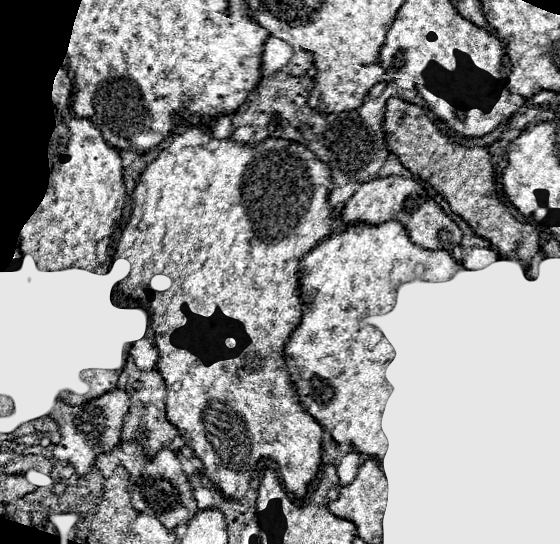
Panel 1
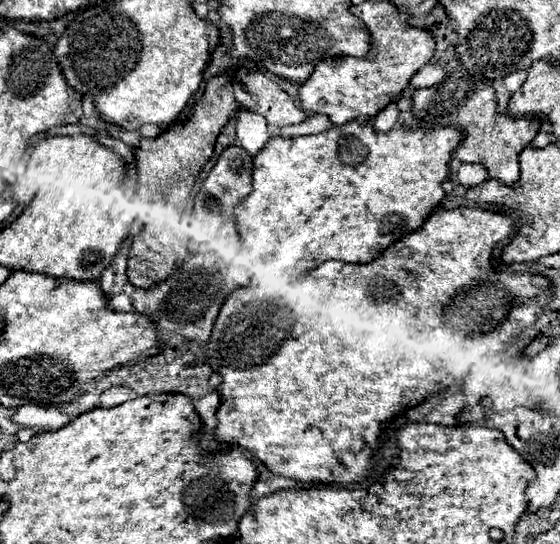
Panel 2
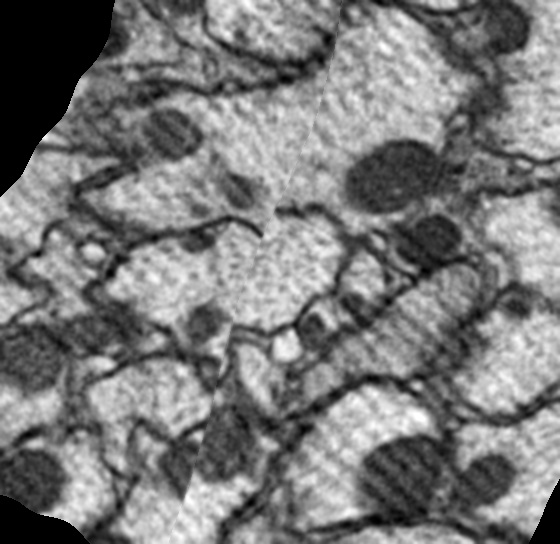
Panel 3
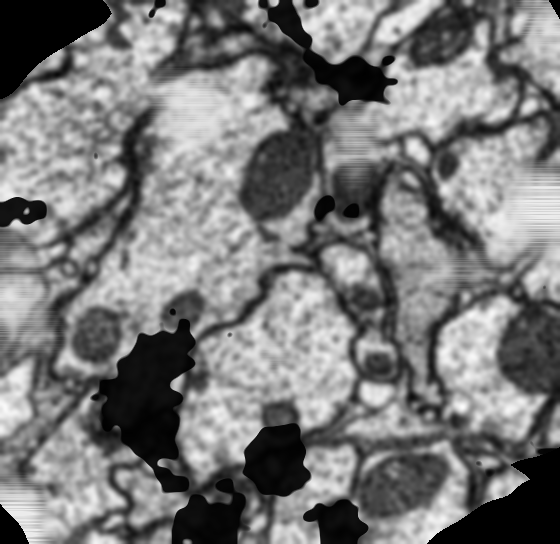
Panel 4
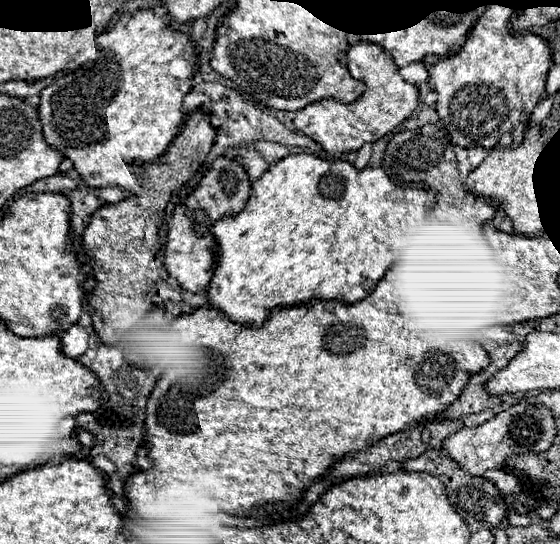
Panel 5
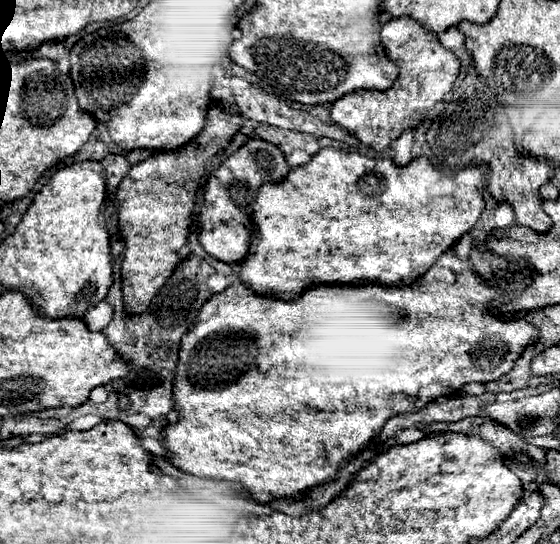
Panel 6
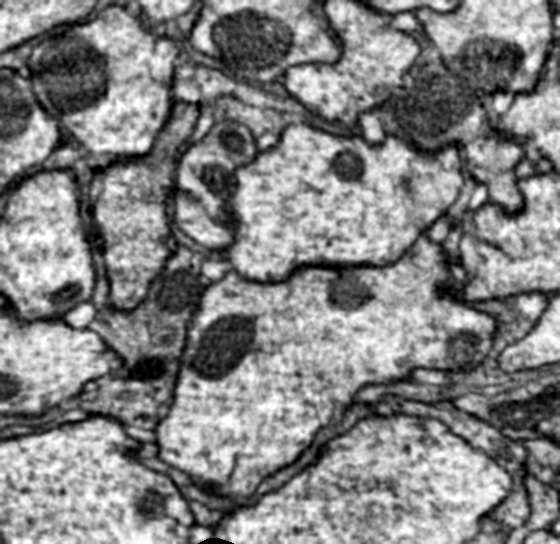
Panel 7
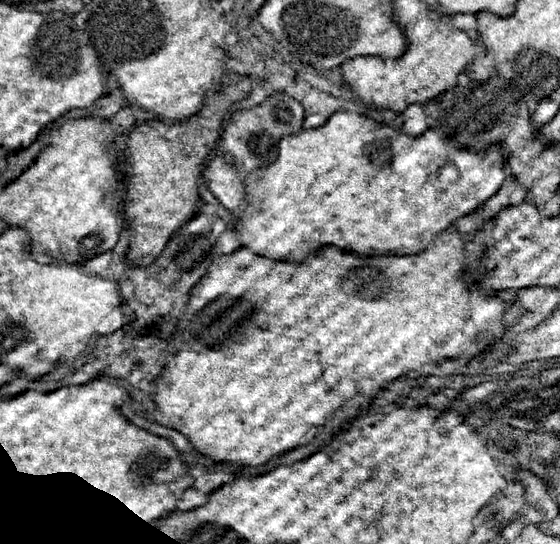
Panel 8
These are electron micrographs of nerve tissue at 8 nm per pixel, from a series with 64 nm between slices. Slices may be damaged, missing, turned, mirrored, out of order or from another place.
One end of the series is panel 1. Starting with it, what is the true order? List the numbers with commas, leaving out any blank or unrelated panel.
1, 2, 3, 4, 5, 6, 7, 8

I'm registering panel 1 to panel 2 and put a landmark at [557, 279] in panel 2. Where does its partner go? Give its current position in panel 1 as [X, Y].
[235, 502]

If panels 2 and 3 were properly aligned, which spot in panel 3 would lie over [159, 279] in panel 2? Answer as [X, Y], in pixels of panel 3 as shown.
[449, 266]

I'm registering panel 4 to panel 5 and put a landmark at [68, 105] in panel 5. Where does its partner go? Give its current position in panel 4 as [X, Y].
[558, 341]

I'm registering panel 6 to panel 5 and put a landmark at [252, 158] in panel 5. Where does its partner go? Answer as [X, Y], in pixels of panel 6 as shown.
[289, 146]

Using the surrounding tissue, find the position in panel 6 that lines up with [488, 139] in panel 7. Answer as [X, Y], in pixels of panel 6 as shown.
[511, 163]

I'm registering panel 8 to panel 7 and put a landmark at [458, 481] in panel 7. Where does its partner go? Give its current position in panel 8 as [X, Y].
[466, 474]

